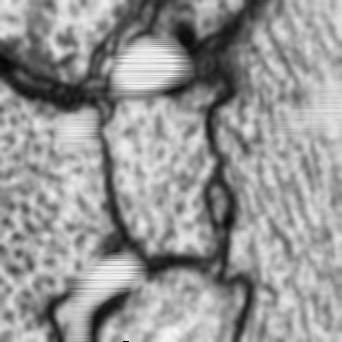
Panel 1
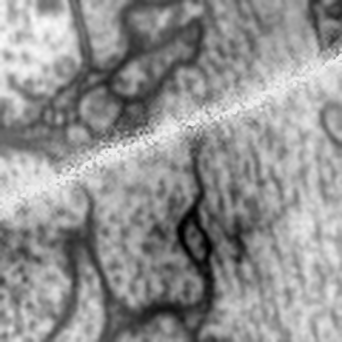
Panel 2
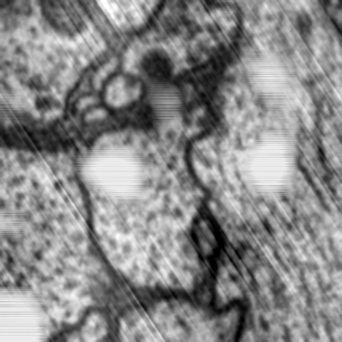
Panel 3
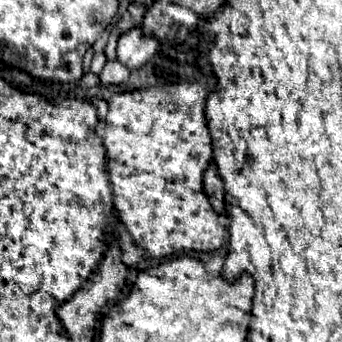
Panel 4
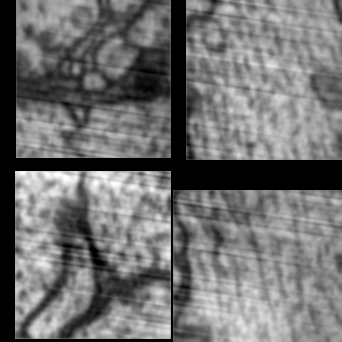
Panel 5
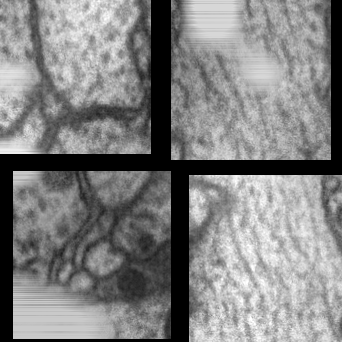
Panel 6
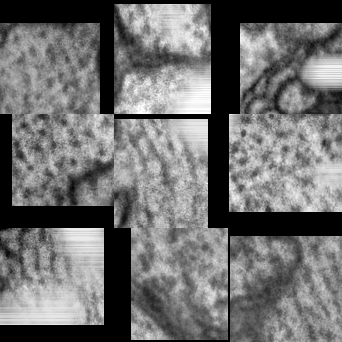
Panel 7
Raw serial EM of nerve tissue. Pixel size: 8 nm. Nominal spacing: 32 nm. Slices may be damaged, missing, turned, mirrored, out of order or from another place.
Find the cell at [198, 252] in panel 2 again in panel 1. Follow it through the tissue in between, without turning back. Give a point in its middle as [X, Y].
[218, 196]

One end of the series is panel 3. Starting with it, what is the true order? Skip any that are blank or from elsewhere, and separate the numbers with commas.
3, 7, 1, 6, 4, 5, 2

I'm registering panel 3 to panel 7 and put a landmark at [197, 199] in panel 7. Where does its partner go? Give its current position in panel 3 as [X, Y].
[309, 302]

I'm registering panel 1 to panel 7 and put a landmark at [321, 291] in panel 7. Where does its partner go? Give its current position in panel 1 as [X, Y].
[295, 24]

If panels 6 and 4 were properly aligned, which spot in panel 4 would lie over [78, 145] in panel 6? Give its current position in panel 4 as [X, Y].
[159, 288]

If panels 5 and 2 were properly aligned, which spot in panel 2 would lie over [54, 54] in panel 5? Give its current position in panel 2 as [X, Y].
[37, 104]

